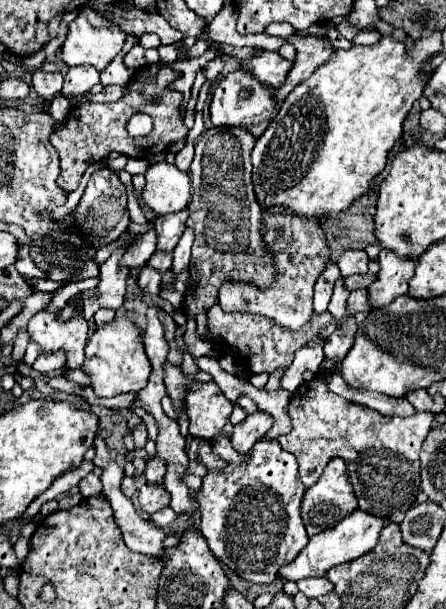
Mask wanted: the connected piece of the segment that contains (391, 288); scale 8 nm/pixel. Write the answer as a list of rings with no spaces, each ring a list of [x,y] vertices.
[[[381,249],[379,253],[381,271],[377,279],[369,285],[369,295],[373,299],[373,309],[389,305],[395,297],[405,295],[411,277],[415,275],[417,261],[411,257],[399,257],[391,249]]]

